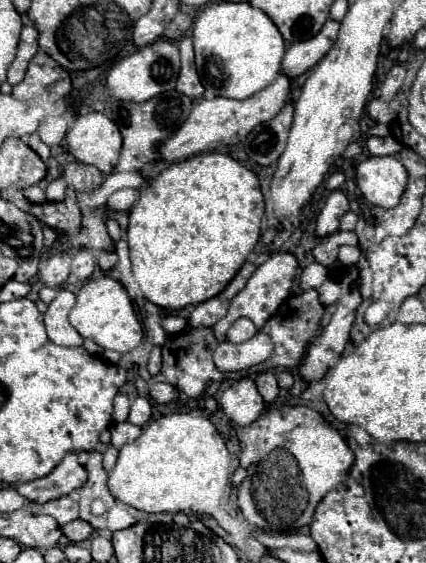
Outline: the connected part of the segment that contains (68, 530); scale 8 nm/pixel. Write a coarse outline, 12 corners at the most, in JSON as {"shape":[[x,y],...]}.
{"shape":[[82,519],[62,529],[74,543],[90,539],[94,527]]}

